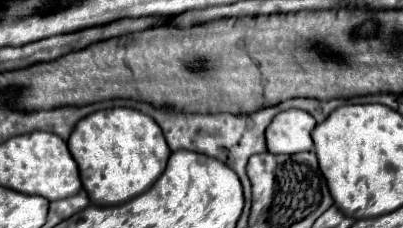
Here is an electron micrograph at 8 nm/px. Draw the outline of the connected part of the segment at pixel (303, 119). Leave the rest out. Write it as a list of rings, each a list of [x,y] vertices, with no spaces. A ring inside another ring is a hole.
[[[288,109],[282,111],[274,117],[272,125],[266,129],[266,145],[270,153],[300,153],[300,151],[314,151],[314,143],[312,143],[312,129],[314,129],[316,121],[314,117],[310,117],[310,113],[300,111],[300,109]]]

